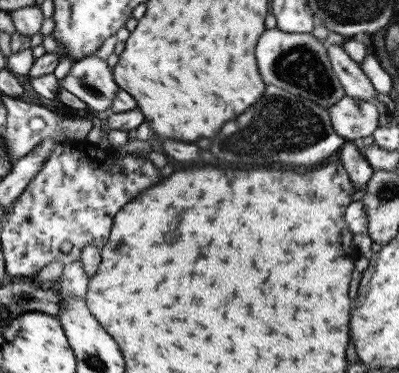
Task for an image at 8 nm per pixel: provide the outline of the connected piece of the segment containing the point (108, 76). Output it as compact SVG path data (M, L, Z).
M86 56L72 65L68 75L59 80L60 86L85 102L91 113L108 110L119 87L108 68L106 60Z

